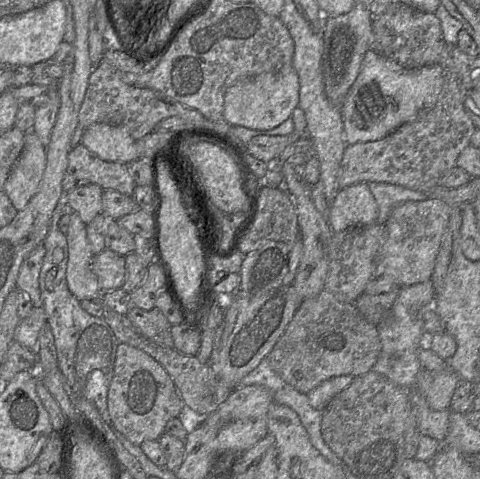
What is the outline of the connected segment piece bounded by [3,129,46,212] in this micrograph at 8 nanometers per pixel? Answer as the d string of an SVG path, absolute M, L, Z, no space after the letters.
M33 129L25 132L22 152L12 167L3 191L19 212L35 194L46 167L46 147Z

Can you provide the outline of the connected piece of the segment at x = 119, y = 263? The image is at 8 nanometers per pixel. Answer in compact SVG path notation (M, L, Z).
M104 249L93 256L91 270L96 275L102 292L120 289L125 282L125 256Z

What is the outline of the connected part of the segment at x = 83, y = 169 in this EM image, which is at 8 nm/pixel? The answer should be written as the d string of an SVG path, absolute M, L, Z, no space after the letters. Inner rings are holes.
M79 144L68 155L62 189L64 193L68 193L87 184L98 185L103 190L113 189L132 197L136 187L127 164L104 161Z

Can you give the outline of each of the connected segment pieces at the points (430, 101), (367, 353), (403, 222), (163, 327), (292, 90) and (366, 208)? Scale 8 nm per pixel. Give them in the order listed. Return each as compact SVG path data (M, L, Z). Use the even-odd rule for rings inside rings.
M368 50L360 72L341 106L343 137L347 145L376 141L432 107L442 90L445 69L440 64L406 69L375 50Z
M327 290L317 296L302 301L299 309L287 325L284 333L266 356L271 368L290 386L301 393L308 394L321 382L335 376L361 376L376 363L381 352L381 341L377 326L368 322L354 302L340 300Z
M435 198L407 201L395 207L384 224L387 239L381 250L379 275L390 276L401 286L430 280L451 209L450 205Z
M131 306L126 317L141 334L151 341L166 348L174 348L170 331L172 325L158 308L154 307L147 311Z
M292 64L279 71L242 78L224 96L224 119L233 126L253 130L271 130L289 117L299 104L299 79Z
M360 182L342 188L332 202L328 213L328 222L334 232L340 232L355 226L369 225L377 222L379 210L377 202L369 188L369 183Z

